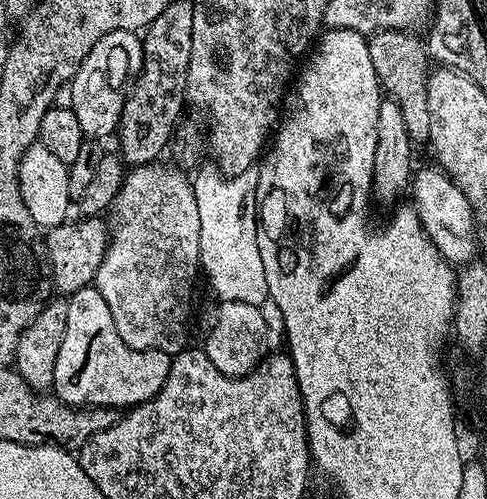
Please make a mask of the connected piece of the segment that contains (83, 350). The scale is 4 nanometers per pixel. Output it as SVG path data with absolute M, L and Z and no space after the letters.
M94 285L74 291L67 298L69 317L65 324L65 340L57 352L57 368L53 371L53 393L65 404L76 408L113 406L130 408L147 402L165 384L172 355L160 350L129 348L113 324L109 304Z

